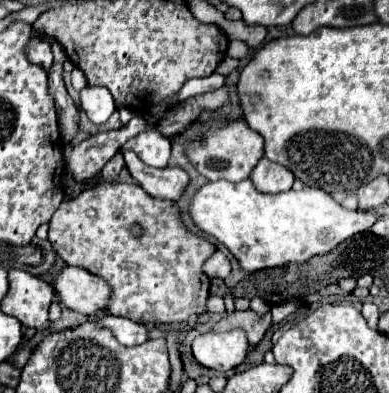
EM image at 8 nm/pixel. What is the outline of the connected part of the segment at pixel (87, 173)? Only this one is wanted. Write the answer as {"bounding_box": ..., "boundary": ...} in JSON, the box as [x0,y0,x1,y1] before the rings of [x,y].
{"bounding_box":[63,116,147,182],"boundary":[[[133,116],[129,124],[125,124],[119,130],[99,132],[81,144],[67,144],[63,148],[65,164],[73,172],[75,180],[79,182],[89,180],[101,172],[101,168],[119,152],[119,148],[129,138],[137,136],[145,128],[147,128],[145,120],[141,116]]]}

